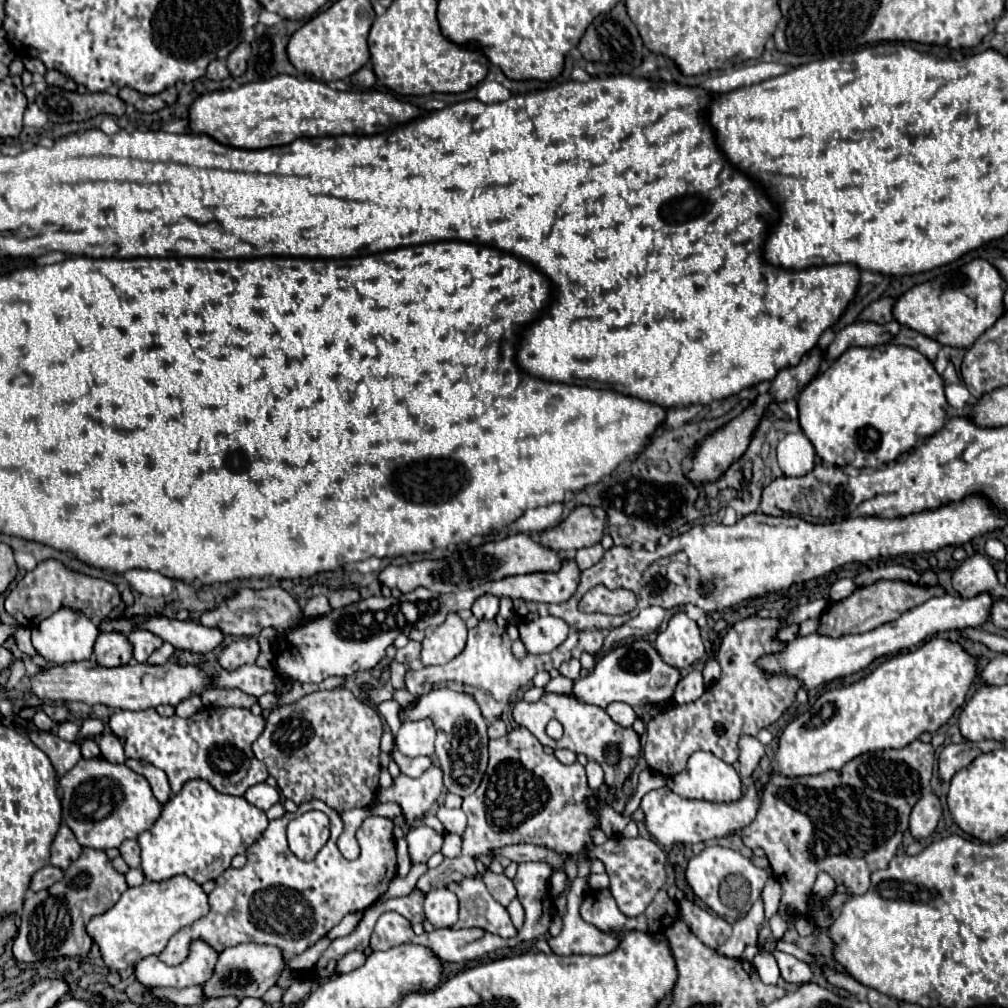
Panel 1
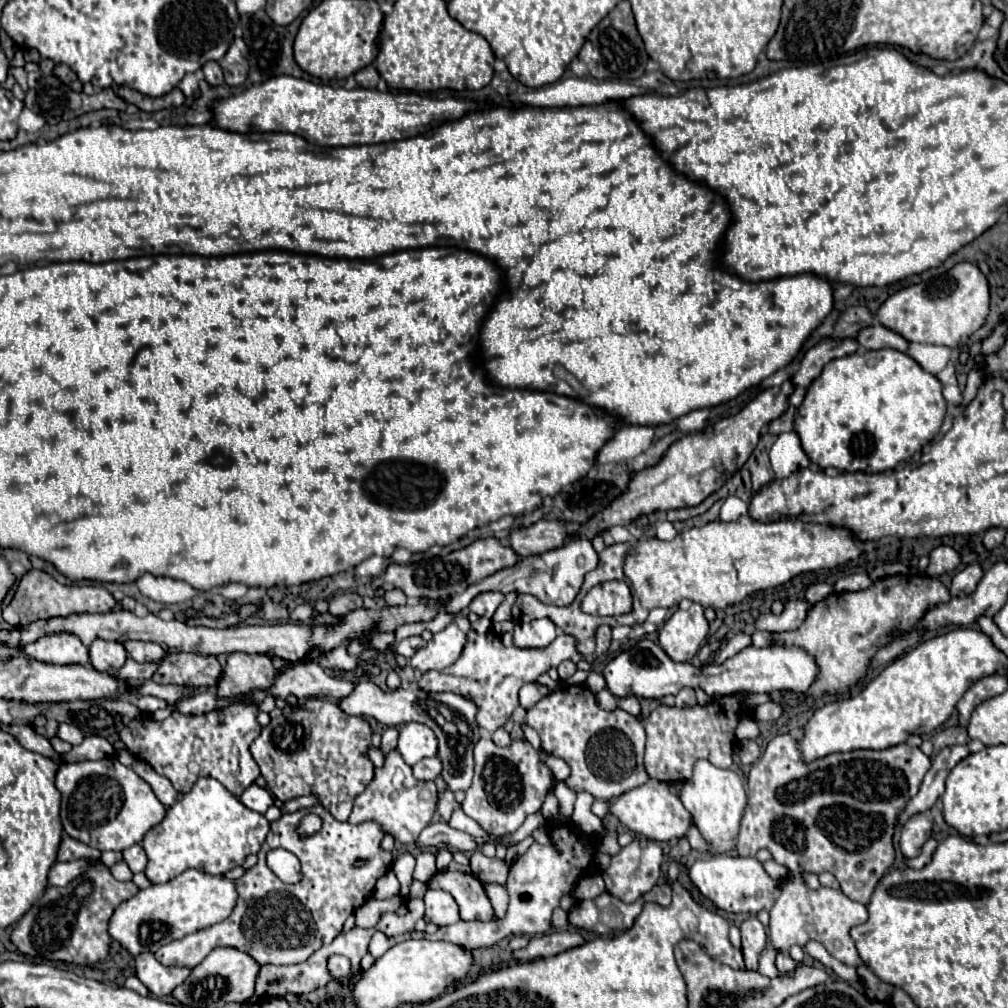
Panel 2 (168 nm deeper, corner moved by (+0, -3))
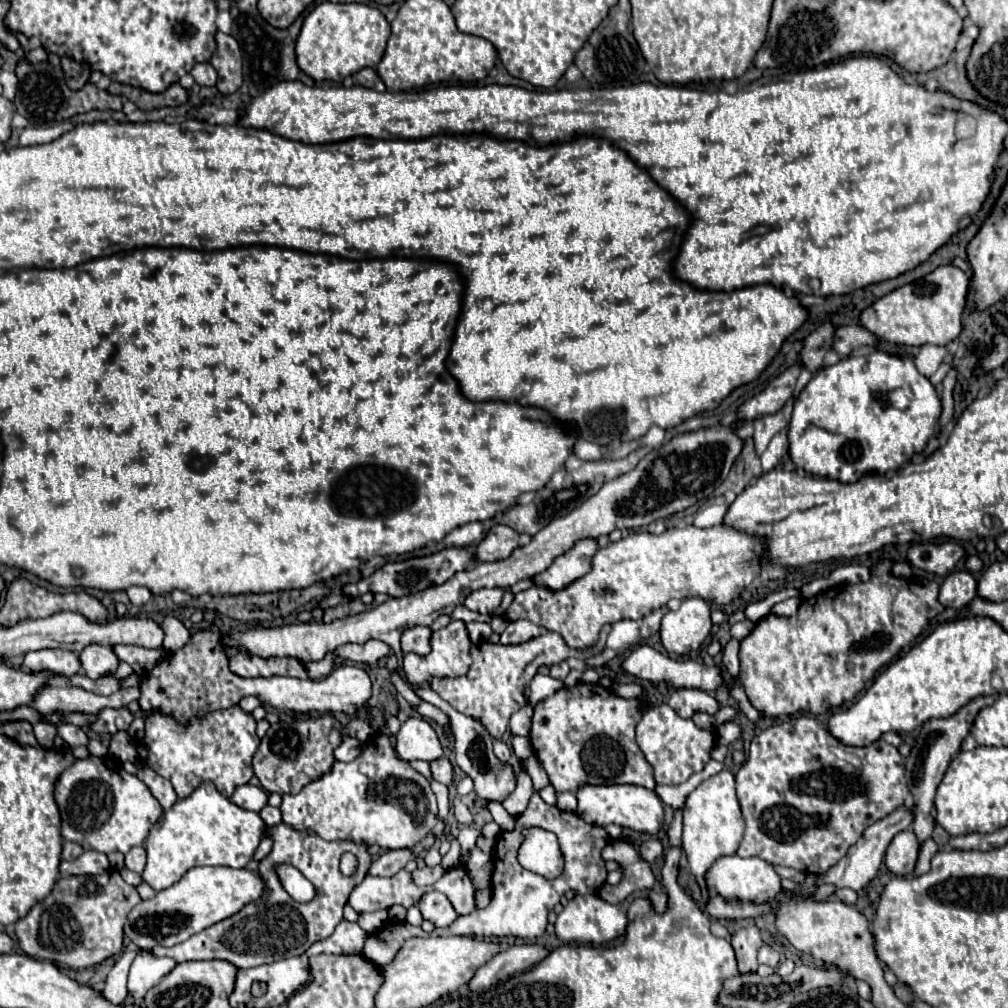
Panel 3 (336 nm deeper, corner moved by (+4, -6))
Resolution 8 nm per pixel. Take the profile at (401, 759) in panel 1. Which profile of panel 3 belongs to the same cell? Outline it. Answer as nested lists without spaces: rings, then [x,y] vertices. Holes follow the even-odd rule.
[[[440,757],[436,761],[430,763],[430,771],[432,771],[432,777],[444,785],[450,785],[452,781],[452,765],[446,757]]]

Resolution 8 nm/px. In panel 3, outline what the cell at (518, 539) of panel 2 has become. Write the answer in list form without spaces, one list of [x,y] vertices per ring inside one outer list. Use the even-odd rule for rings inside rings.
[[[494,525],[478,545],[476,561],[500,561],[512,555],[518,547],[522,547],[518,531],[512,531],[512,527],[506,525]]]

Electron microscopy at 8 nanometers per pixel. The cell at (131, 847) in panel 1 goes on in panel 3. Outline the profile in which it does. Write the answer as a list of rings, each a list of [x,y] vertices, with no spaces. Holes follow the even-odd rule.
[[[132,847],[128,853],[126,853],[126,869],[130,871],[136,871],[136,873],[142,873],[146,867],[146,851],[144,847]]]

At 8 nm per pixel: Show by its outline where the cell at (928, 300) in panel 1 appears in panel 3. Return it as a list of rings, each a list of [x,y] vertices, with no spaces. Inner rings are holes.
[[[942,265],[926,277],[880,297],[862,311],[860,323],[876,337],[894,341],[898,345],[948,345],[962,333],[962,313],[966,309],[968,287],[970,279],[962,269],[954,265]]]

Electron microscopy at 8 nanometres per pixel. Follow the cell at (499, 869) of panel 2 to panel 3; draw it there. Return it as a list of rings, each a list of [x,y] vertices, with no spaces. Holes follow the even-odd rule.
[[[462,827],[460,833],[458,833],[458,843],[460,843],[462,851],[472,851],[480,837],[482,837],[480,829],[476,829],[476,827]]]

